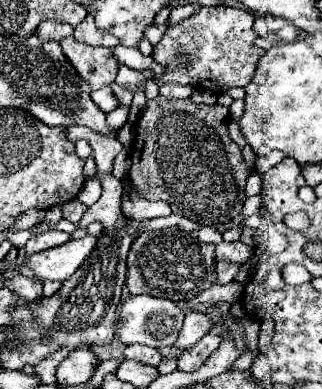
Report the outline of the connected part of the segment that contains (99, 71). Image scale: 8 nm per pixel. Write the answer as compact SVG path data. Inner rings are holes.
M64 37L58 41L64 55L70 59L80 77L84 77L92 89L110 85L118 73L118 61L112 57L112 51L106 47L92 47L78 43L74 37Z

